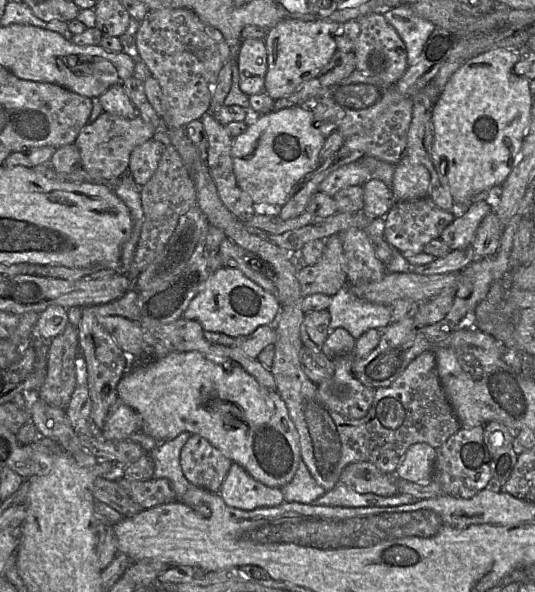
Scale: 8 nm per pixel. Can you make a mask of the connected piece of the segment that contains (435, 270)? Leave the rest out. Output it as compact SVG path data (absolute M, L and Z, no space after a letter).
M471 246L453 250L444 257L435 258L431 263L412 267L410 271L422 275L460 273L476 259Z

